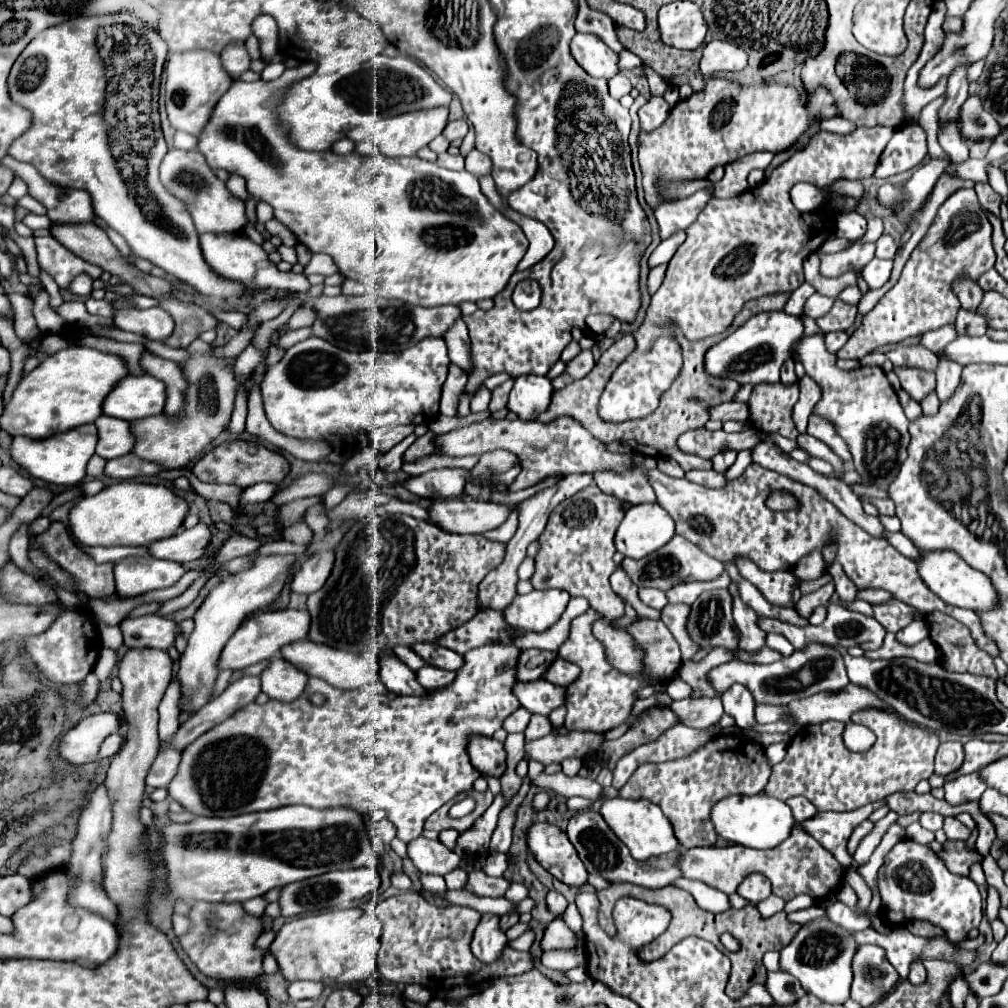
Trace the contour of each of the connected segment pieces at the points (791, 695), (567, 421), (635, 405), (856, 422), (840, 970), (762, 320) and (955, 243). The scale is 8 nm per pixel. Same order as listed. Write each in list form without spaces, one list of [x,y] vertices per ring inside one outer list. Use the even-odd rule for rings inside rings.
[[[816,641],[804,645],[802,649],[796,649],[792,655],[770,665],[728,661],[710,669],[708,677],[715,689],[717,687],[725,689],[730,687],[730,684],[742,683],[752,691],[756,703],[772,703],[772,705],[788,705],[790,701],[804,699],[822,691],[842,691],[850,683],[842,653],[836,651],[832,645]]]
[[[558,417],[550,423],[538,423],[538,421],[508,421],[508,419],[500,419],[500,421],[482,421],[482,423],[474,423],[470,427],[464,429],[456,429],[450,431],[446,435],[440,435],[436,439],[436,445],[442,447],[442,451],[450,457],[462,457],[462,455],[482,455],[482,453],[490,453],[496,449],[506,449],[516,453],[522,459],[522,473],[516,477],[516,481],[509,485],[508,492],[520,491],[526,487],[536,485],[540,479],[544,479],[546,475],[552,473],[594,473],[598,469],[614,469],[614,471],[624,471],[632,465],[630,455],[612,455],[606,453],[604,443],[600,443],[598,439],[594,439],[586,427],[572,419],[572,417]]]
[[[884,125],[858,127],[850,135],[834,135],[834,133],[820,131],[804,149],[800,149],[794,157],[790,157],[786,163],[774,169],[770,179],[766,179],[762,185],[736,195],[734,199],[730,199],[730,203],[708,203],[704,211],[698,215],[696,223],[692,223],[686,229],[688,239],[670,259],[664,283],[652,297],[644,325],[632,333],[636,339],[636,349],[632,355],[626,357],[626,361],[610,377],[600,399],[600,417],[612,423],[620,423],[628,419],[646,417],[658,407],[660,395],[676,381],[682,369],[680,345],[676,339],[672,339],[674,329],[682,331],[684,337],[690,341],[720,335],[732,325],[734,315],[740,311],[740,307],[748,299],[756,299],[760,295],[778,293],[778,291],[792,293],[794,289],[798,289],[804,283],[804,271],[802,271],[804,259],[810,253],[814,253],[834,231],[832,231],[832,221],[828,221],[826,213],[818,213],[818,211],[800,213],[790,201],[790,195],[788,195],[790,187],[798,181],[808,181],[818,187],[828,187],[840,177],[846,177],[846,179],[872,177],[878,157],[884,151],[886,143],[890,141],[892,133],[894,129],[888,129]]]
[[[824,335],[800,339],[794,357],[804,365],[806,375],[810,375],[822,391],[812,413],[836,427],[836,433],[846,441],[854,459],[854,469],[862,479],[876,487],[888,487],[906,459],[908,419],[882,367],[858,367],[852,371],[836,367],[836,355],[826,351]]]
[[[806,907],[794,913],[788,913],[788,921],[804,925],[790,945],[780,949],[780,969],[794,975],[806,993],[814,993],[820,1001],[842,1005],[850,997],[850,981],[852,981],[852,955],[856,953],[856,941],[850,931],[832,923],[824,917],[826,911],[822,907]],[[824,917],[824,919],[820,919]],[[818,919],[818,921],[812,921]]]
[[[814,293],[802,311],[802,317],[788,315],[784,311],[764,311],[758,315],[752,315],[738,331],[722,339],[718,345],[714,345],[706,353],[706,371],[710,375],[720,375],[728,379],[736,379],[742,385],[744,383],[776,383],[780,381],[780,367],[786,359],[790,359],[792,345],[802,337],[804,333],[804,317],[820,319],[832,309],[832,299],[824,297],[820,293]]]
[[[958,189],[940,207],[928,235],[920,241],[916,251],[912,251],[898,283],[876,303],[876,307],[870,313],[866,313],[862,325],[850,335],[848,343],[836,353],[838,359],[858,359],[860,361],[864,355],[872,353],[874,349],[878,349],[882,345],[898,343],[898,341],[904,341],[906,337],[922,335],[924,331],[932,331],[936,327],[942,327],[944,323],[954,323],[960,303],[958,303],[956,295],[950,291],[950,283],[962,273],[966,273],[970,279],[978,279],[982,273],[986,273],[988,269],[994,267],[994,261],[996,261],[996,253],[992,249],[992,225],[988,221],[988,215],[986,215],[984,207],[980,205],[974,189]]]

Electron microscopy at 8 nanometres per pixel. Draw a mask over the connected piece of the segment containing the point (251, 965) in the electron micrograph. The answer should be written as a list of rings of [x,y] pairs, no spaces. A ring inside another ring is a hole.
[[[192,903],[188,915],[192,919],[192,929],[188,935],[180,937],[180,945],[192,959],[192,963],[208,977],[222,981],[252,981],[262,975],[262,957],[266,951],[254,947],[254,941],[262,933],[260,917],[248,915],[240,903]]]

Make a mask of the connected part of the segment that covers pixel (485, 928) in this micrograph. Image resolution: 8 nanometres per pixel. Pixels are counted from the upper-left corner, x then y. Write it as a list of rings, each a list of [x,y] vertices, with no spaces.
[[[482,913],[482,919],[472,937],[472,953],[480,961],[490,963],[496,959],[496,955],[500,955],[504,943],[508,943],[508,939],[498,927],[498,917],[492,913]]]

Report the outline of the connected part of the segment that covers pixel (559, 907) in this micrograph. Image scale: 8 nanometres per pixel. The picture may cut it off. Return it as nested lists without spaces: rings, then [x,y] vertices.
[[[550,891],[548,897],[546,897],[546,901],[548,901],[548,909],[550,909],[554,915],[562,913],[562,911],[566,909],[566,905],[568,905],[566,899],[564,899],[564,895],[558,893],[558,891]]]

